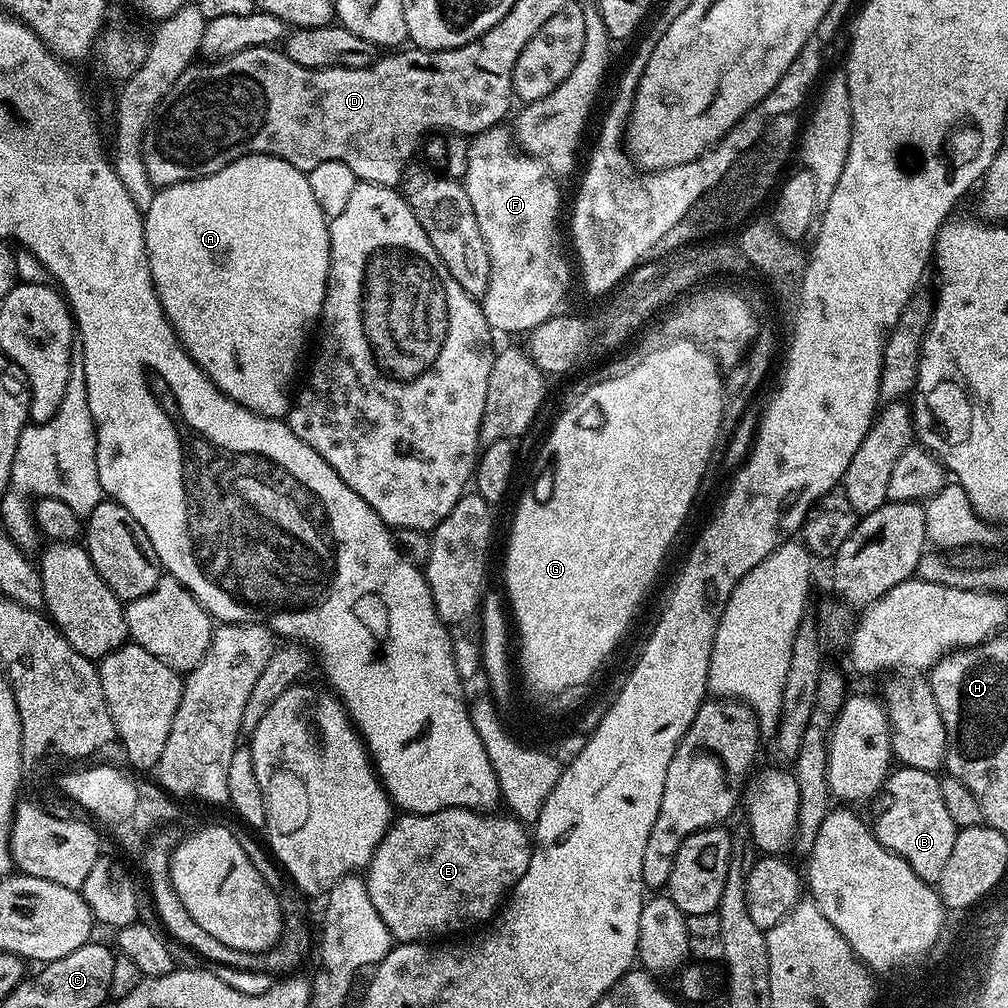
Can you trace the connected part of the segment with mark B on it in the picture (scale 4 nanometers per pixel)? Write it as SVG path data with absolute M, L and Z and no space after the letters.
M897 767L889 771L888 779L884 781L882 791L875 797L874 805L880 813L876 816L876 821L871 821L872 832L894 854L898 854L928 884L939 885L942 878L942 869L945 868L947 860L950 858L950 850L954 850L954 838L957 834L957 826L950 819L950 813L942 803L942 790L936 772L927 772L917 768Z

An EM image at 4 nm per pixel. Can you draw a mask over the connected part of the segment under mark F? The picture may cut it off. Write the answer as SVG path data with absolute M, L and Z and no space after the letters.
M507 127L487 128L471 137L462 183L466 194L470 194L470 206L474 206L474 218L478 218L478 230L482 230L490 258L490 280L482 297L482 307L493 333L534 331L542 322L557 315L559 308L556 307L568 292L568 264L556 233L556 219L560 216L560 188L556 180L541 160L517 148Z

